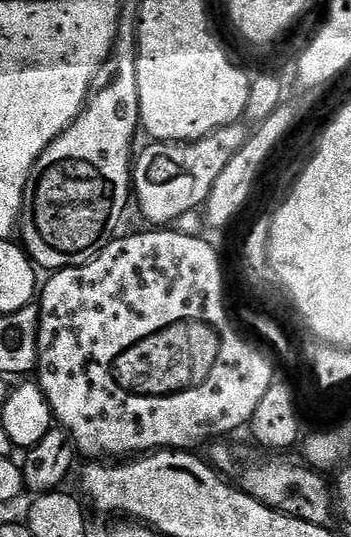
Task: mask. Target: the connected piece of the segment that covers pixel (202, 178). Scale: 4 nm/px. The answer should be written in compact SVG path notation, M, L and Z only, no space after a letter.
M226 126L196 142L152 141L140 154L138 151L133 162L133 198L139 201L140 212L151 221L148 223L163 228L204 205L218 176L247 142L248 131L241 127Z

